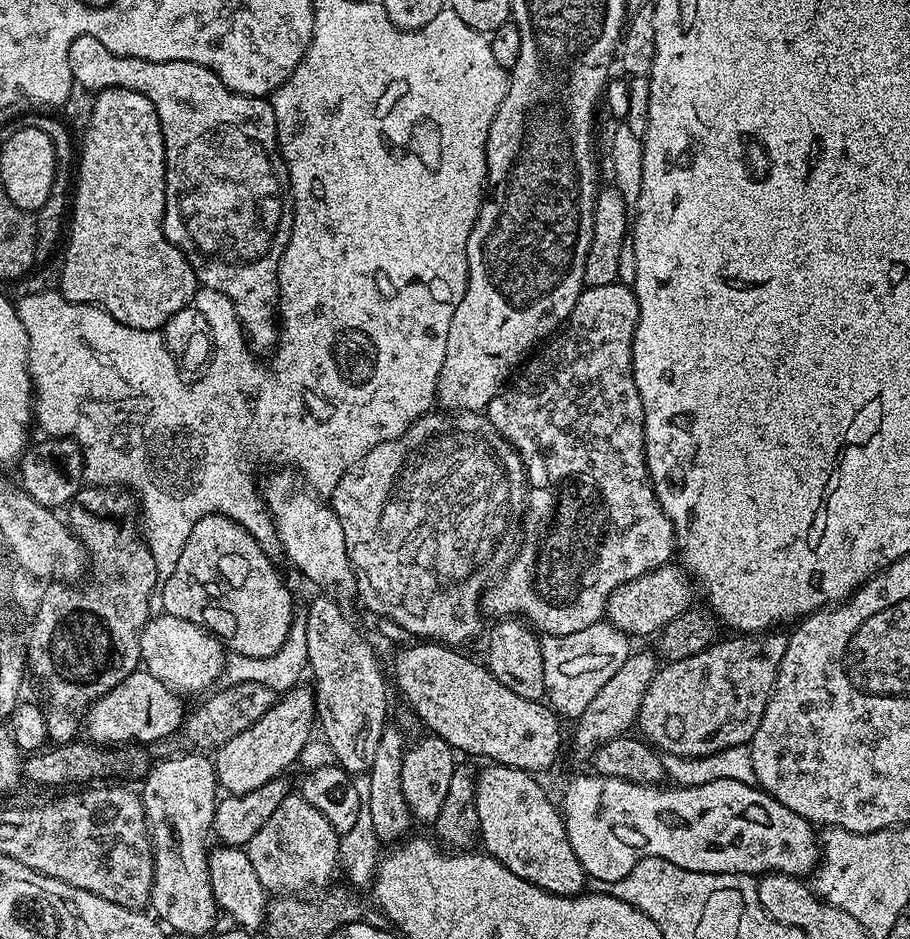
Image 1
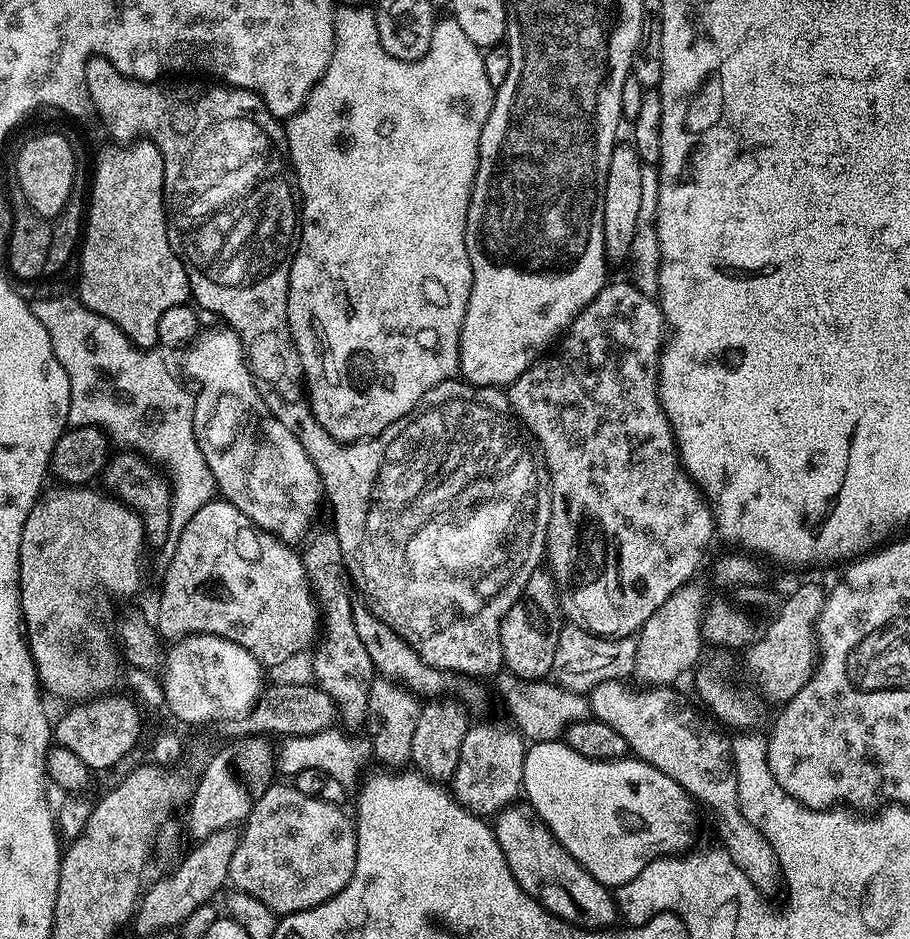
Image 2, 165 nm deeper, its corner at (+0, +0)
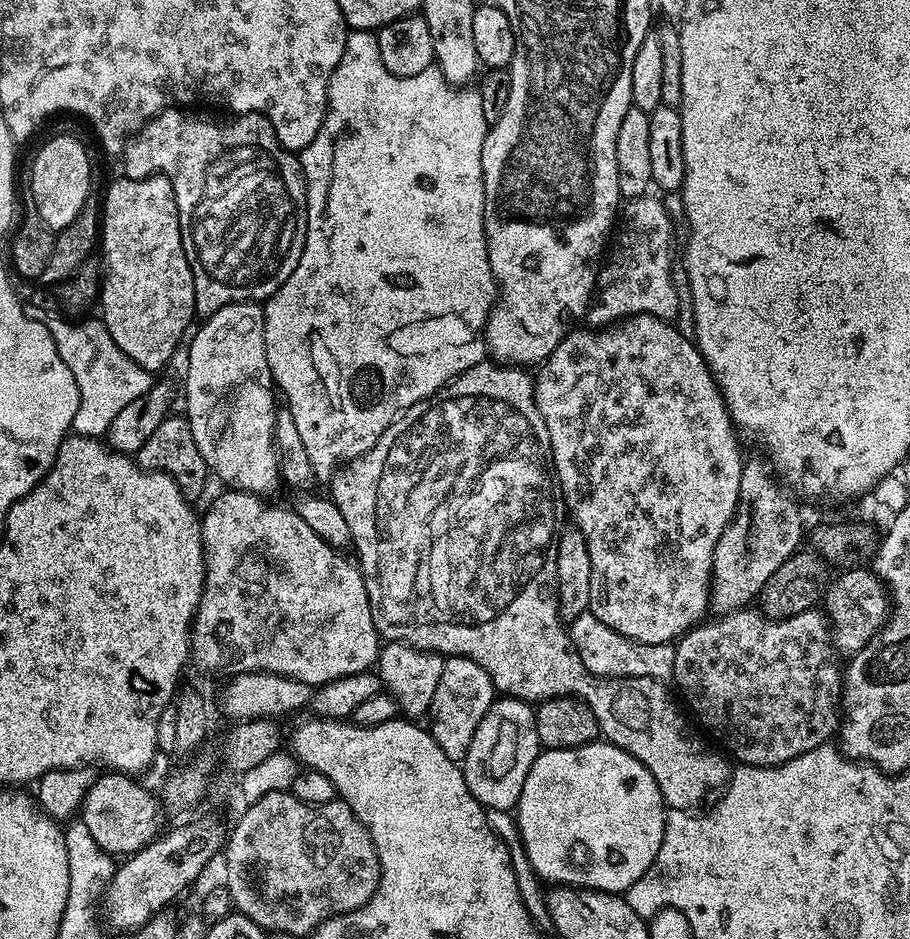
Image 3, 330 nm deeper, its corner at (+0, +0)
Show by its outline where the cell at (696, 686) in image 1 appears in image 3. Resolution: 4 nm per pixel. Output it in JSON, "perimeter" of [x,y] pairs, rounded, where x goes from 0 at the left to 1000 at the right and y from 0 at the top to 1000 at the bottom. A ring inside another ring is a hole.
{"perimeter":[[[953,604],[933,605],[924,608],[923,613],[913,619],[905,632],[903,651],[912,666],[916,678],[916,690],[920,695],[945,694],[963,677],[978,651],[978,635],[966,613]]]}

